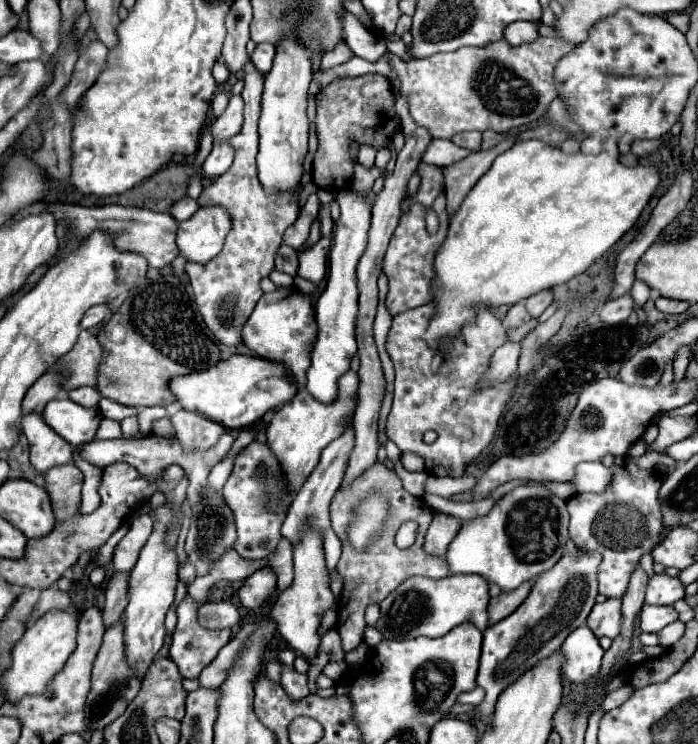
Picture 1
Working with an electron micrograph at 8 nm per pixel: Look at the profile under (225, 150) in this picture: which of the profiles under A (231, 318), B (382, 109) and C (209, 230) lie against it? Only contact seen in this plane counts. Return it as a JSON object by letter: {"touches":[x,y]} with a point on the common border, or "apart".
{"A":{"touches":[232,160]},"B":"apart","C":"apart"}

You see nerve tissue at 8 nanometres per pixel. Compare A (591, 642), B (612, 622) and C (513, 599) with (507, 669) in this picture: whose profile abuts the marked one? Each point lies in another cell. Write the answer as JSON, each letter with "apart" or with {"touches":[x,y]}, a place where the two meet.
{"A":{"touches":[569,634]},"B":{"touches":[590,612]},"C":{"touches":[516,608]}}

